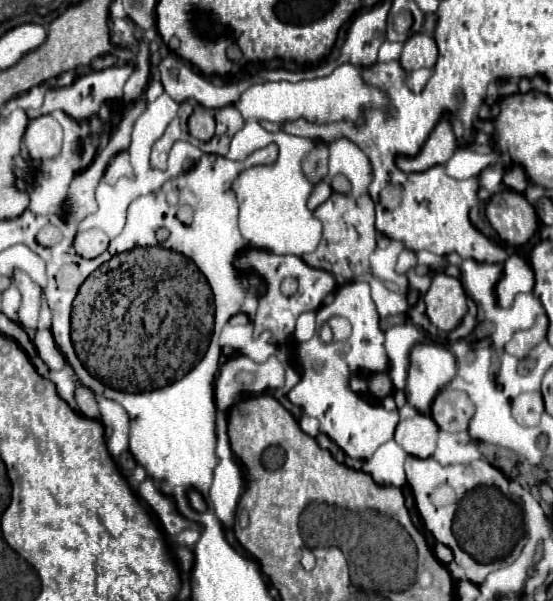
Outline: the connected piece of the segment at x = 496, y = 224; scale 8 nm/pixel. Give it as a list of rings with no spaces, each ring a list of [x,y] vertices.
[[[503,189],[487,201],[485,217],[497,235],[509,245],[527,243],[537,229],[537,213],[533,205],[517,191]]]

